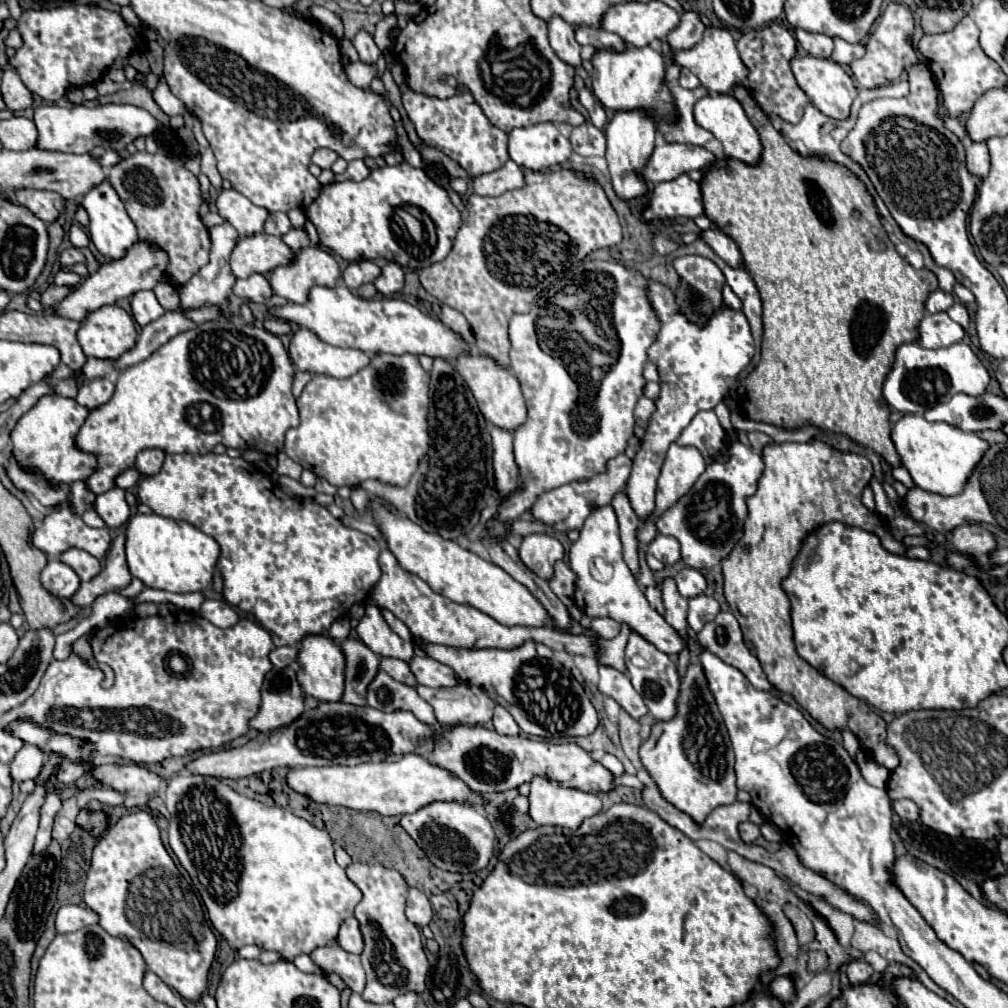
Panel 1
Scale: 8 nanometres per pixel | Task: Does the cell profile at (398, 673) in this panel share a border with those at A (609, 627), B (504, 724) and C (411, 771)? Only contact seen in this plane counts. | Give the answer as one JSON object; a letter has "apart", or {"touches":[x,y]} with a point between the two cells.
{"A":"apart","B":"apart","C":"apart"}

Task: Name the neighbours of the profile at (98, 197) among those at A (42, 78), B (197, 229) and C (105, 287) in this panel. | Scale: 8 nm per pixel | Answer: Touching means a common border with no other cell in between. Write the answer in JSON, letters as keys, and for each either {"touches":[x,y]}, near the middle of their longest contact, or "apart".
{"A":"apart","B":{"touches":[124,206]},"C":{"touches":[124,253]}}

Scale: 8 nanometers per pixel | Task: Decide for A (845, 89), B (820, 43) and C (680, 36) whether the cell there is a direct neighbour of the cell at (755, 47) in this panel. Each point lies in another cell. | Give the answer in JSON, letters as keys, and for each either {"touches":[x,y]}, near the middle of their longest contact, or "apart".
{"A":{"touches":[796,78]},"B":{"touches":[796,40]},"C":"apart"}

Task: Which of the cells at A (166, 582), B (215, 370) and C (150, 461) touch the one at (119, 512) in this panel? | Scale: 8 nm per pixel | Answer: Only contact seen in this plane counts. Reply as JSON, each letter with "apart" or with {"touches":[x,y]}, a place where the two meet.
{"A":{"touches":[128,519]},"B":{"touches":[105,490]},"C":"apart"}

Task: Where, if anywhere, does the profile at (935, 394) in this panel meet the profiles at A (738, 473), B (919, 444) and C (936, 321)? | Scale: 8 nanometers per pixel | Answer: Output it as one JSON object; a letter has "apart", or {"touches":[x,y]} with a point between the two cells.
{"A":"apart","B":{"touches":[914,413]},"C":{"touches":[938,348]}}

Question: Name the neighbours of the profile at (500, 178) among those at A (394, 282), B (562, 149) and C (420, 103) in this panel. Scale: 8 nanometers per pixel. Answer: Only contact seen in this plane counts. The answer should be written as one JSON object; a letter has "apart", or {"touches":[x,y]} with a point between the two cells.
{"A":"apart","B":{"touches":[517,164]},"C":{"touches":[492,170]}}

